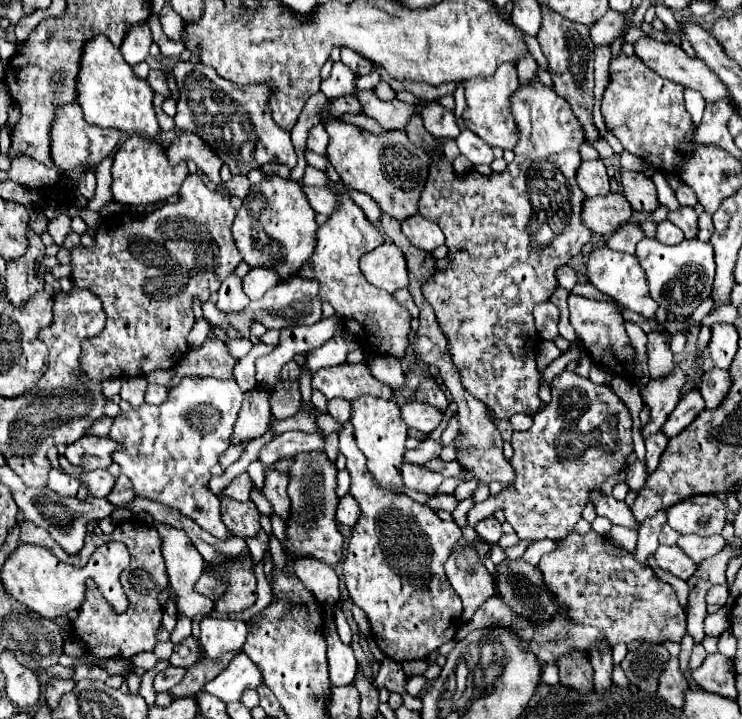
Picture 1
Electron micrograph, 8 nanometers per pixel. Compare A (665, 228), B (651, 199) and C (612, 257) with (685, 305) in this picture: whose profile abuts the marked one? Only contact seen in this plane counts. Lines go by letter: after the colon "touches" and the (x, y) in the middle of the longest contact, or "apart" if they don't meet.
A: touches (667, 244)
B: apart
C: touches (647, 280)

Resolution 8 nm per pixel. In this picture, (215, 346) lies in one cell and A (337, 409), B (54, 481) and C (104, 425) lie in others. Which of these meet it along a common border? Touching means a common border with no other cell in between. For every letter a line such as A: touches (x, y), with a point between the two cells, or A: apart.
A: apart
B: apart
C: apart

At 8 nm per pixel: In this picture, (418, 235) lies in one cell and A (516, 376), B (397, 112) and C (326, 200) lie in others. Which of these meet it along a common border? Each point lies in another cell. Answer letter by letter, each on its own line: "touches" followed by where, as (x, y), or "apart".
A: touches (435, 224)
B: apart
C: apart

